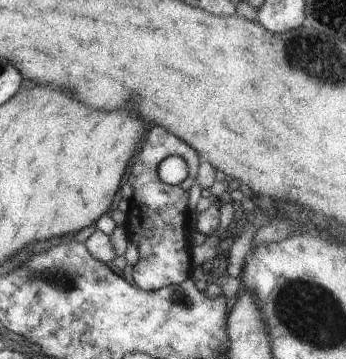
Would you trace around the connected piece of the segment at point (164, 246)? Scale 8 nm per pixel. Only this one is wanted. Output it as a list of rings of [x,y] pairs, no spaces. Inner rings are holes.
[[[151,126],[143,134],[136,151],[129,157],[125,182],[132,186],[132,197],[124,218],[126,238],[136,247],[136,259],[132,266],[131,276],[135,287],[142,291],[154,291],[170,284],[179,284],[187,279],[192,270],[189,257],[191,244],[197,237],[188,232],[186,223],[188,189],[196,180],[196,170],[201,159],[193,149],[169,134],[161,126]],[[169,155],[183,158],[188,166],[187,178],[179,184],[168,185],[157,176],[158,164]]]

